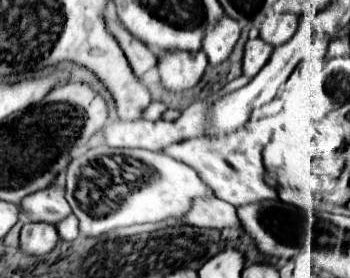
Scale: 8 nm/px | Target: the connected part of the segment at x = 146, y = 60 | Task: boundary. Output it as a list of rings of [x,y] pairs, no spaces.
[[[110,17],[106,23],[108,23],[110,33],[118,39],[122,51],[126,53],[126,57],[130,61],[130,67],[132,67],[136,77],[144,77],[150,69],[158,67],[158,57],[144,43],[140,43],[136,37],[132,37],[128,33],[128,29],[118,19]]]

